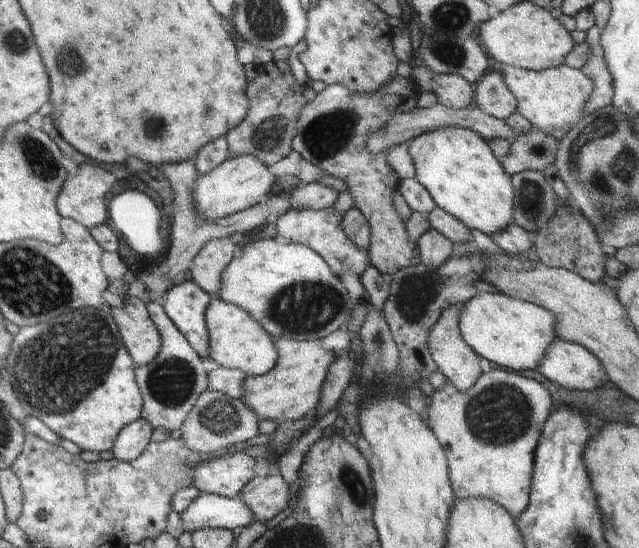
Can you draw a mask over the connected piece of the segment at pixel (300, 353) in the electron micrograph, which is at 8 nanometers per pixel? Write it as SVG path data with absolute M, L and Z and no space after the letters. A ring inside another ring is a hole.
M278 338L275 340L275 347L279 352L275 368L264 375L247 375L243 381L245 389L241 400L258 414L259 420L273 420L276 423L299 420L307 412L317 408L319 392L325 387L329 368L339 356L323 348L321 340L296 341Z

